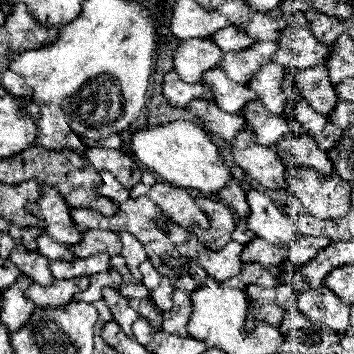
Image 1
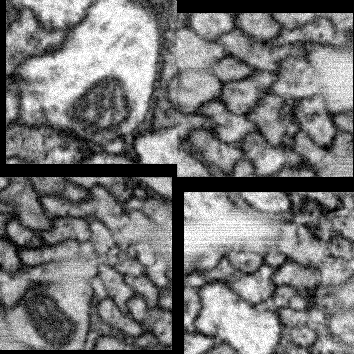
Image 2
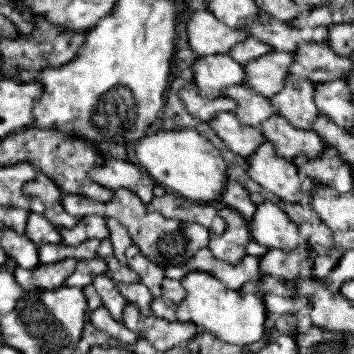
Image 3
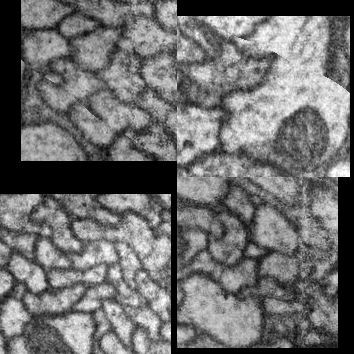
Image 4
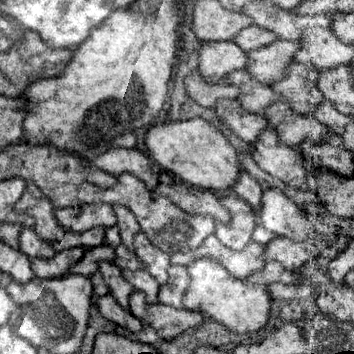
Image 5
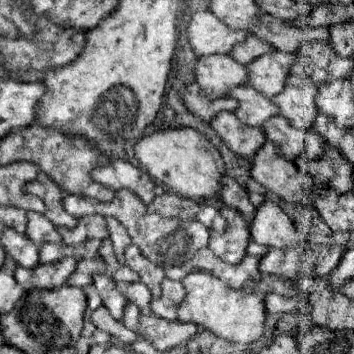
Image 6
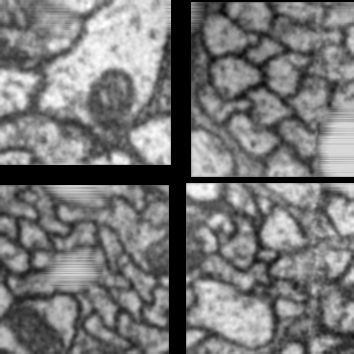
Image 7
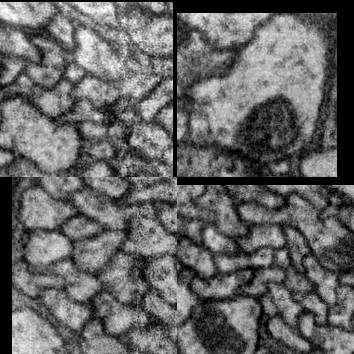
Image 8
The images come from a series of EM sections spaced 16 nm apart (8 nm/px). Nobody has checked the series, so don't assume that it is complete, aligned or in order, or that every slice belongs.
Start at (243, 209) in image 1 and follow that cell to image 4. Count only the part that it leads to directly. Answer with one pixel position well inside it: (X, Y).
(238, 202)

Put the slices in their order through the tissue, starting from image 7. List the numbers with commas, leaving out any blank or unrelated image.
7, 6, 3, 4, 5, 8, 2, 1

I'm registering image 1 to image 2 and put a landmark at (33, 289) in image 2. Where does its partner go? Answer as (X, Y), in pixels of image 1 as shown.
(38, 312)

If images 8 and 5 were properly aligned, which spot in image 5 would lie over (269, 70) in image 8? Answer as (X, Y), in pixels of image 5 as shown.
(103, 70)

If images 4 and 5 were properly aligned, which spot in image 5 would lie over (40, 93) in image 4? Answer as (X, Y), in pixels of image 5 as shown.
(188, 89)

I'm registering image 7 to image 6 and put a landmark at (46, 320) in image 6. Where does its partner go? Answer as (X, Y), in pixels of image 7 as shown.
(38, 328)

